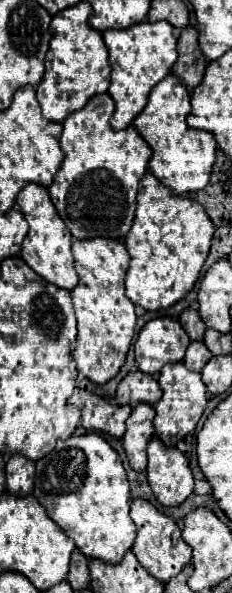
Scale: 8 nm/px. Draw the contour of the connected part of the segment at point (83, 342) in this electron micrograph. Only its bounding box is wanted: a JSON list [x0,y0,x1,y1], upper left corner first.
[72,238,136,384]

